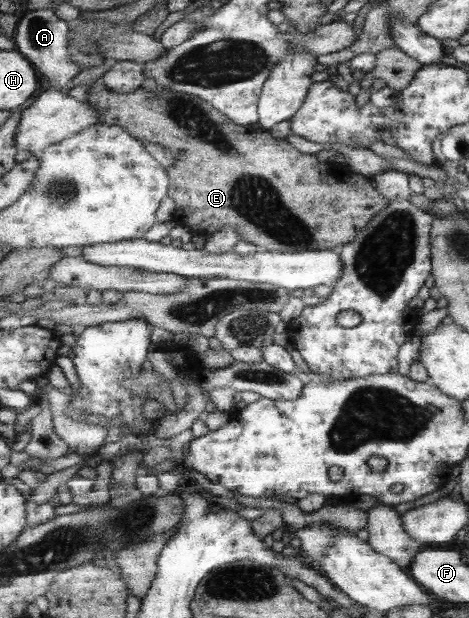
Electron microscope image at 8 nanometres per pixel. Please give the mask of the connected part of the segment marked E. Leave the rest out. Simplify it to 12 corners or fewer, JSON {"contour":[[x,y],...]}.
{"contour":[[196,95],[88,101],[172,149],[173,219],[290,254],[352,243],[372,178]]}

